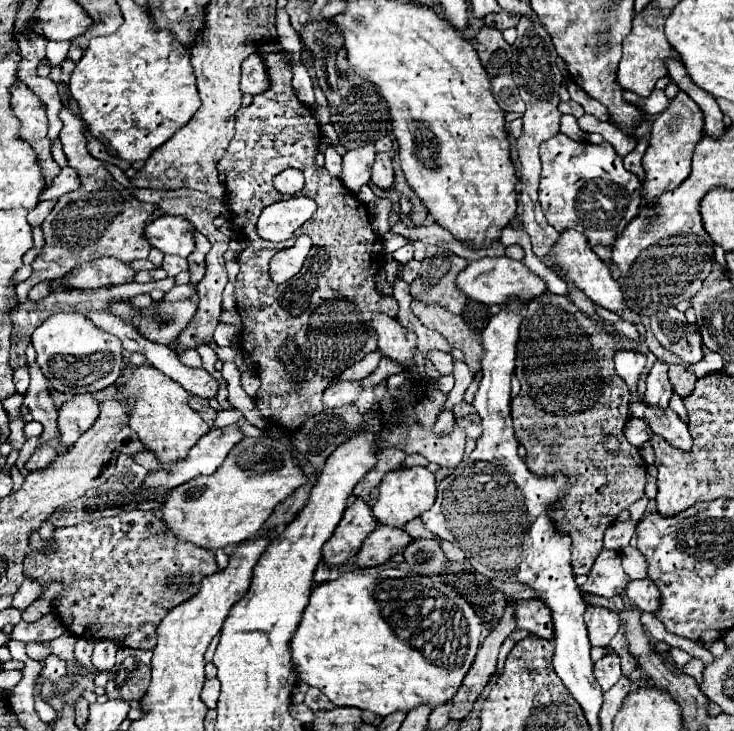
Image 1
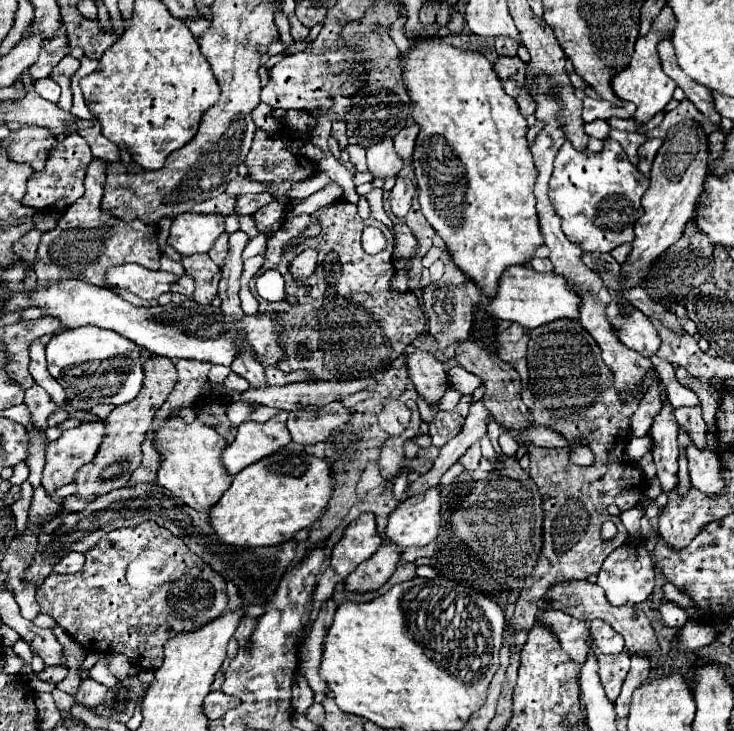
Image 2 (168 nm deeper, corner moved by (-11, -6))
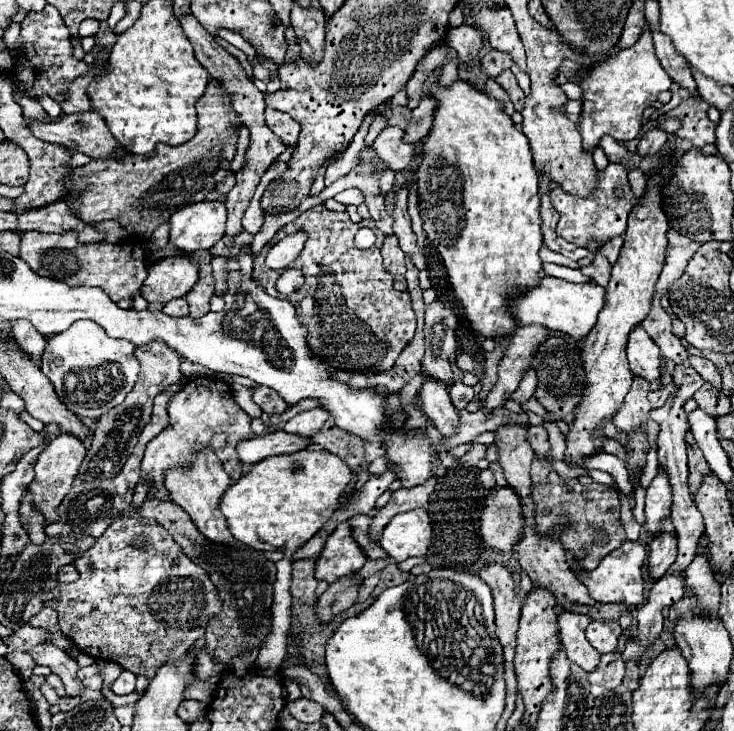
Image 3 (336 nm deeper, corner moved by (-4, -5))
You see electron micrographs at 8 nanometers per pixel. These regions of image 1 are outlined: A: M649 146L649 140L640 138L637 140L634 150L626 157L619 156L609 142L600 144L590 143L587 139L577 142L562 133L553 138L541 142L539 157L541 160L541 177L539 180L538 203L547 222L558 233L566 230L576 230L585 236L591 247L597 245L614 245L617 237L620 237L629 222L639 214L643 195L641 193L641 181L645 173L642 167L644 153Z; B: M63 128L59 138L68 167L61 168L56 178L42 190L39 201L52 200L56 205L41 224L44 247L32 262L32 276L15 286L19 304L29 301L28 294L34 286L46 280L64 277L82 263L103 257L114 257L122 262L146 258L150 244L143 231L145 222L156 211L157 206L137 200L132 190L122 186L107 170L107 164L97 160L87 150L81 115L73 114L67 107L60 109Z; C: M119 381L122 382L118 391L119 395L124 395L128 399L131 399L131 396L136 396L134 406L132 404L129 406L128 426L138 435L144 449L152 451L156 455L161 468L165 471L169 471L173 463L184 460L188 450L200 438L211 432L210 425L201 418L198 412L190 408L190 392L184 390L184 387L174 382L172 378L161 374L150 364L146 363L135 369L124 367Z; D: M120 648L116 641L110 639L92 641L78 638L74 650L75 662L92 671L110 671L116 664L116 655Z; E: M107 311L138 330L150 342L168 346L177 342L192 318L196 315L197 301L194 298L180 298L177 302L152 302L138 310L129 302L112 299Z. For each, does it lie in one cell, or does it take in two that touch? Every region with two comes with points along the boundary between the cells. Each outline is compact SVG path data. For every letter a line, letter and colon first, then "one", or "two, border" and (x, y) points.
A: two, border (623, 157), (622, 164), (641, 180)
B: two, border (68, 167), (75, 171), (80, 183), (73, 191), (64, 193), (57, 201)
C: one
D: two, border (95, 641), (90, 657), (95, 669)
E: one

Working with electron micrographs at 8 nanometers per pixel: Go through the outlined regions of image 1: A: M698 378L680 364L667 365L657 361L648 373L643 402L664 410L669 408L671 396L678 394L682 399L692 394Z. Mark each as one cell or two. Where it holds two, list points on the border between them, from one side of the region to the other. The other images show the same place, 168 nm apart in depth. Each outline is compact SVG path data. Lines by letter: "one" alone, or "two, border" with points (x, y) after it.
A: two, border (669, 365), (667, 368), (667, 378), (673, 392)

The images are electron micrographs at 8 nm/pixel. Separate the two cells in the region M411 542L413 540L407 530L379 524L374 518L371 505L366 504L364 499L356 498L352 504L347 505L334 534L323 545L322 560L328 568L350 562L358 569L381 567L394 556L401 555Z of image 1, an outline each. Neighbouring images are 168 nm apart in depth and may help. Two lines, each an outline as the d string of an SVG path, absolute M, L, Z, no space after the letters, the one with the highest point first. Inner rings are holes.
M356 498L347 505L334 534L322 547L322 560L328 568L340 567L355 559L364 539L379 526L371 505Z
M379 524L374 532L371 532L357 552L352 563L358 569L371 569L384 566L385 562L401 555L404 549L413 542L407 530Z

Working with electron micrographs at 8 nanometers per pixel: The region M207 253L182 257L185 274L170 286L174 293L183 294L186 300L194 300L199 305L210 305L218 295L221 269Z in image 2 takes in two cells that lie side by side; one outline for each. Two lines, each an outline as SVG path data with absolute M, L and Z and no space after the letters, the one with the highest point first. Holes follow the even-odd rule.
M207 253L182 257L185 274L194 280L193 300L199 305L210 305L218 295L221 269Z
M183 274L170 286L170 289L173 293L183 294L186 300L193 300L194 280L192 276Z

